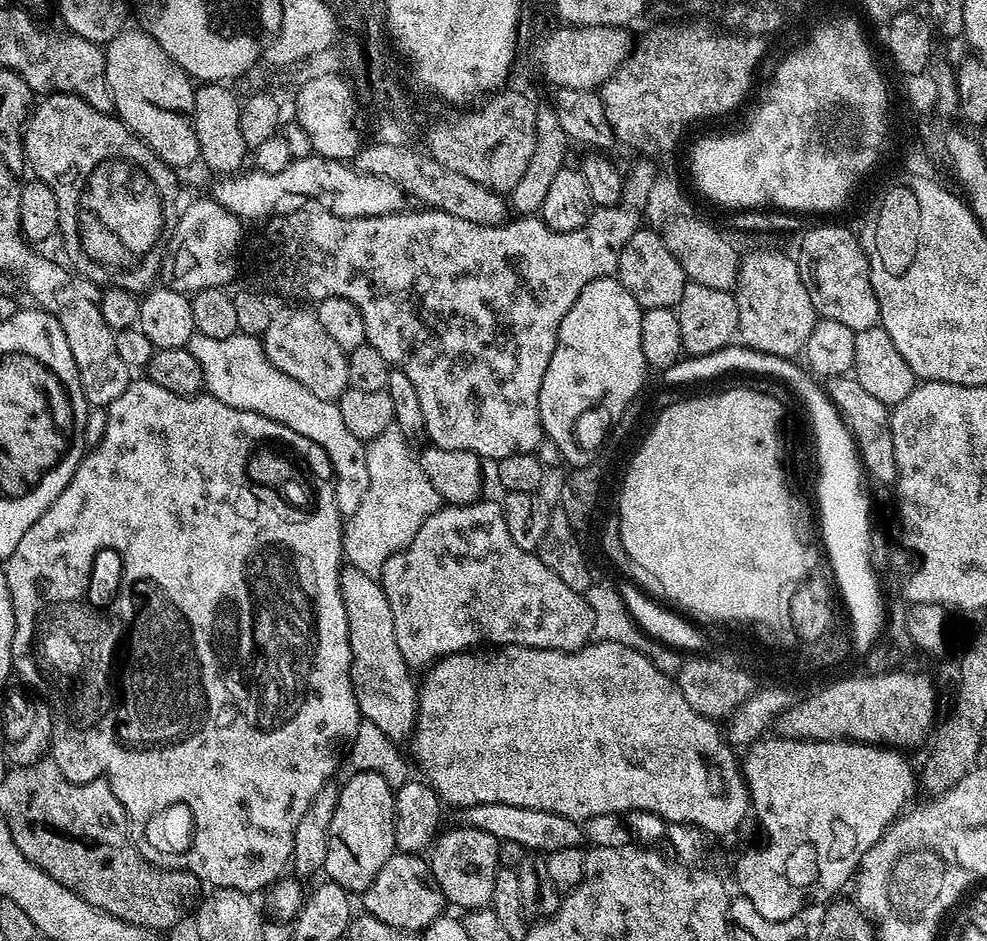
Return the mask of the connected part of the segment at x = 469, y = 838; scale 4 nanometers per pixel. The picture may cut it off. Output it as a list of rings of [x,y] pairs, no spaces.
[[[459,826],[437,835],[430,849],[432,873],[436,876],[445,901],[457,904],[460,910],[486,908],[494,894],[494,878],[500,871],[501,841],[494,839],[486,830]]]

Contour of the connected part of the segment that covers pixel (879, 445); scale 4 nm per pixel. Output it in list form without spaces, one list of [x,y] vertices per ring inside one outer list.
[[[848,374],[827,377],[822,385],[834,406],[839,408],[845,423],[856,440],[865,473],[880,484],[895,485],[896,459],[894,458],[894,438],[890,430],[892,418],[889,405],[878,402],[878,398],[873,398],[863,386],[858,386],[858,382]]]

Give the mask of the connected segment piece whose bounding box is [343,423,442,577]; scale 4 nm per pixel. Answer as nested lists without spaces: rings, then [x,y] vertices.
[[[396,423],[386,426],[378,438],[366,444],[370,490],[366,490],[362,506],[358,506],[354,515],[347,517],[343,530],[347,563],[367,576],[379,577],[388,559],[414,542],[414,534],[422,530],[422,522],[426,522],[426,518],[430,518],[430,514],[434,514],[442,504],[438,490],[431,485],[419,459],[408,448],[411,448],[410,442]]]

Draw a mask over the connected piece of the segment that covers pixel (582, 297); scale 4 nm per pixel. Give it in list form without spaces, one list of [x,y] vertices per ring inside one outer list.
[[[605,278],[595,280],[586,286],[586,290],[582,290],[582,294],[578,294],[578,302],[574,302],[574,306],[570,306],[570,314],[566,314],[566,318],[562,318],[562,326],[558,330],[558,338],[554,346],[554,354],[550,358],[550,366],[546,366],[546,378],[542,378],[542,390],[540,391],[540,417],[542,418],[542,426],[547,439],[554,442],[554,446],[560,448],[561,457],[569,460],[569,465],[579,465],[585,457],[591,457],[594,450],[601,447],[602,442],[608,436],[608,431],[612,428],[617,416],[624,412],[624,408],[628,408],[632,404],[632,395],[639,394],[639,388],[643,386],[644,380],[640,375],[649,375],[650,369],[646,358],[640,355],[640,346],[642,342],[642,318],[644,313],[640,307],[640,303],[626,291],[620,284],[619,279]]]

